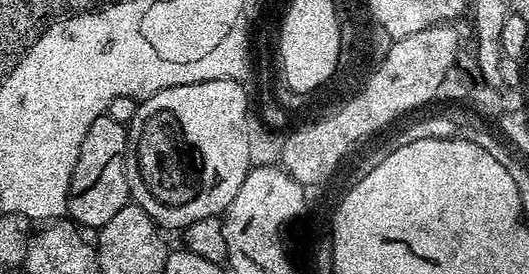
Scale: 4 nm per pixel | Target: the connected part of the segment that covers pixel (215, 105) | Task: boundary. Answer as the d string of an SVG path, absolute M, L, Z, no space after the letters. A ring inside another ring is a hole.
M219 78L159 90L138 105L135 116L127 123L123 161L125 163L125 175L129 185L129 193L132 201L145 209L153 217L158 227L178 226L178 228L184 228L190 226L195 220L216 218L224 215L225 210L231 204L231 200L235 200L235 192L239 192L239 188L243 188L243 180L249 175L251 169L247 152L247 136L251 132L251 126L249 126L248 116L245 115L245 109L249 106L249 98L245 95L245 90L241 86L243 86L242 83L236 78Z

